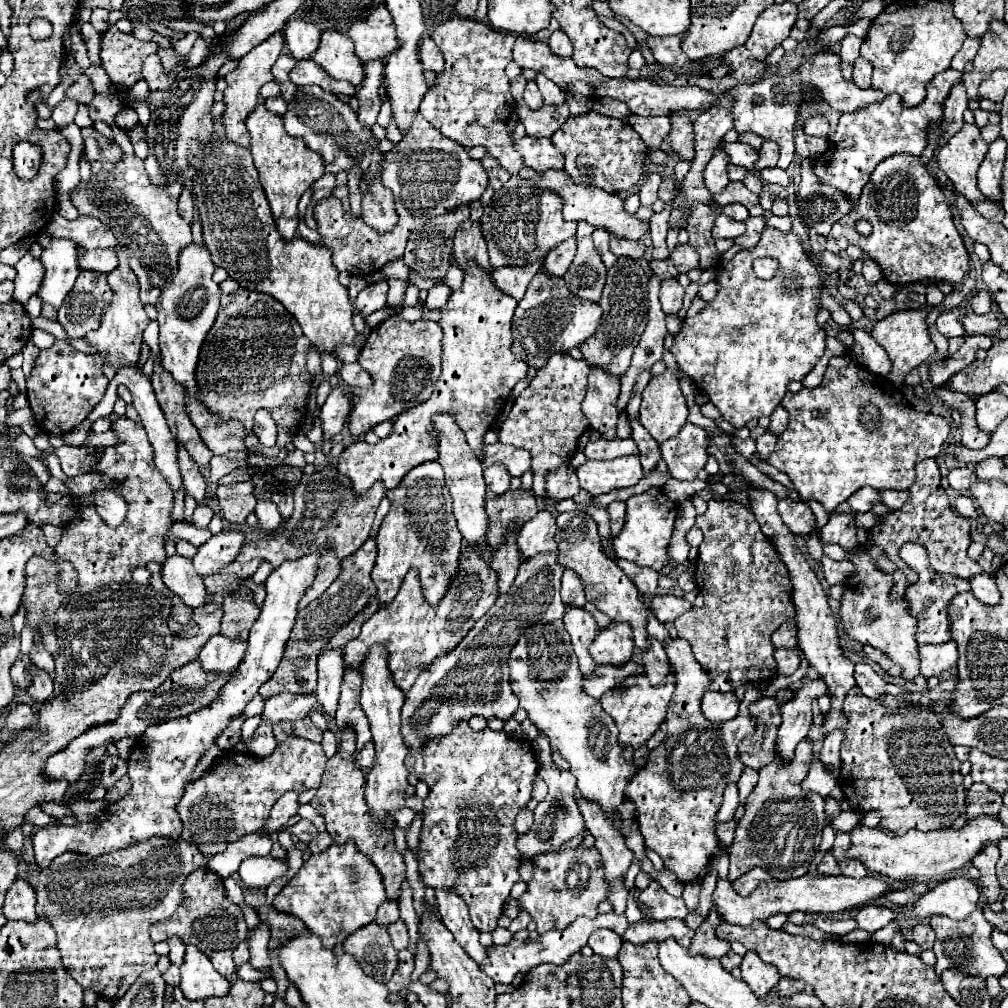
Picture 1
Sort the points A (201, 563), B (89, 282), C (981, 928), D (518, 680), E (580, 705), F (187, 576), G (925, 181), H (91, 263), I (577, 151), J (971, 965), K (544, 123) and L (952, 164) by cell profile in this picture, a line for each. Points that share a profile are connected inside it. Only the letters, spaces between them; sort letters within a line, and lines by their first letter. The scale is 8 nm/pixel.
A
B
C J
D E
F
G
H
I
K
L

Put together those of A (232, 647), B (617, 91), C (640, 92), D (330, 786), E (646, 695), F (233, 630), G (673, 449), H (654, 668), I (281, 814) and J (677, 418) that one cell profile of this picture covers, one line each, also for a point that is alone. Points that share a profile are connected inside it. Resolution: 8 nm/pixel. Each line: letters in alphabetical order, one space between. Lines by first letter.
A
B C
D
E
F
G
H
I
J

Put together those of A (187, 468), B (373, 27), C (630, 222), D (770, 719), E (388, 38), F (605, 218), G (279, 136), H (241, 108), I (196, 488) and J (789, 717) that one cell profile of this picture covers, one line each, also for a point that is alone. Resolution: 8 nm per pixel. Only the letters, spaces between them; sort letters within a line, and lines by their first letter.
A I
B E
C F
D
G
H
J

